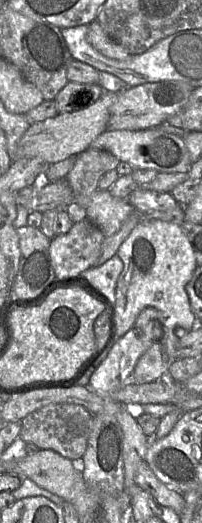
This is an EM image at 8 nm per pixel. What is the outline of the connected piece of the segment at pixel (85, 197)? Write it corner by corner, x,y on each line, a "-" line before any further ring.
91,149
75,156
75,163
66,176
72,188
73,202
87,208
91,196
98,189
100,178
108,171
115,170
120,160
110,152

